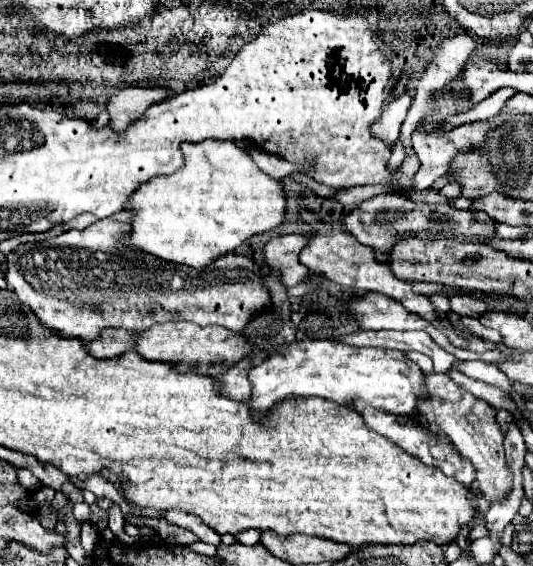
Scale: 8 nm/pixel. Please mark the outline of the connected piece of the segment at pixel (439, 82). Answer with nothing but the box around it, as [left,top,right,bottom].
[395,32,477,178]

